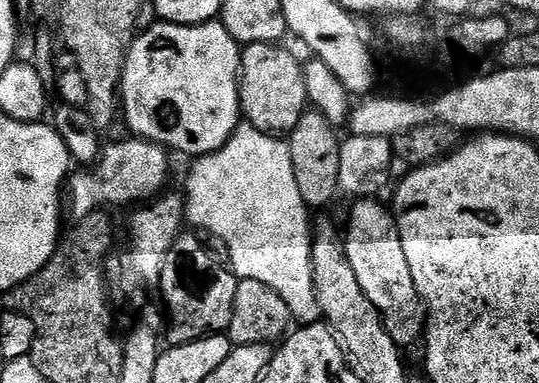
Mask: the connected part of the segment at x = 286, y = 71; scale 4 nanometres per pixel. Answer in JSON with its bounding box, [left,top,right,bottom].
[238,42,308,134]

